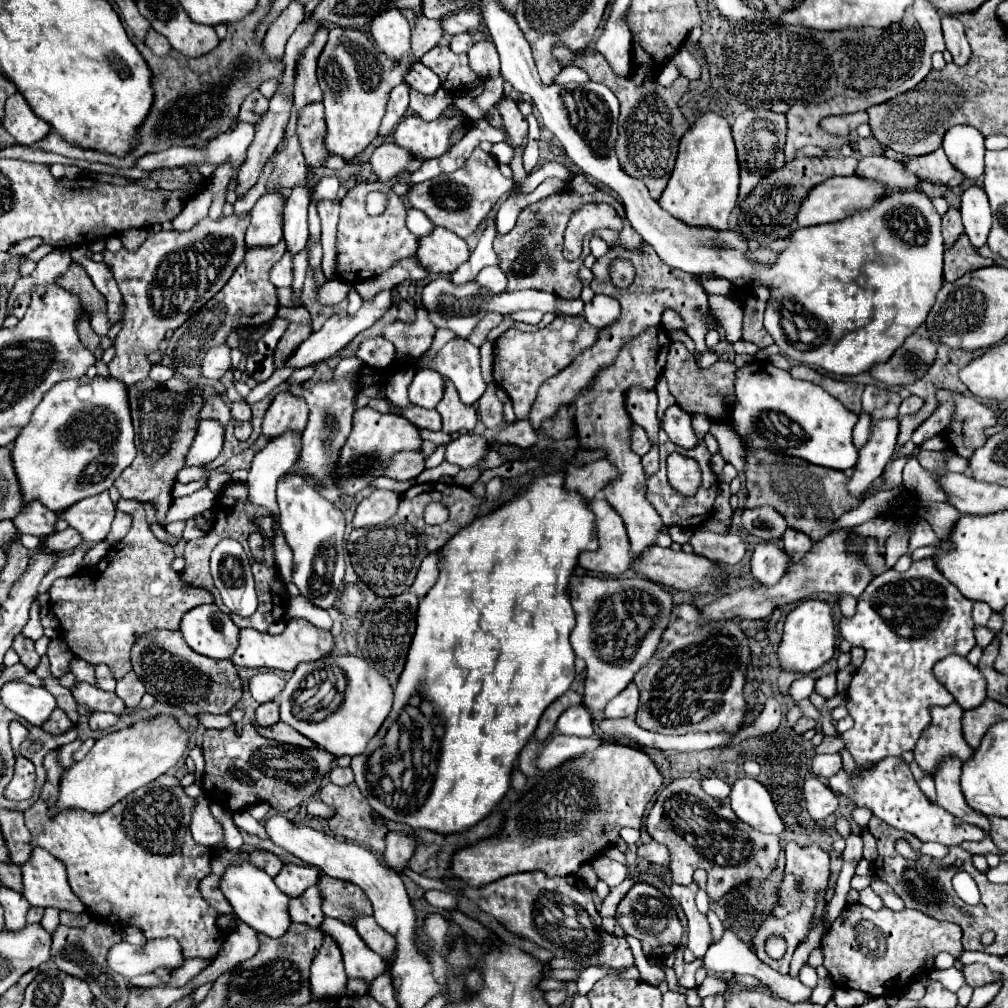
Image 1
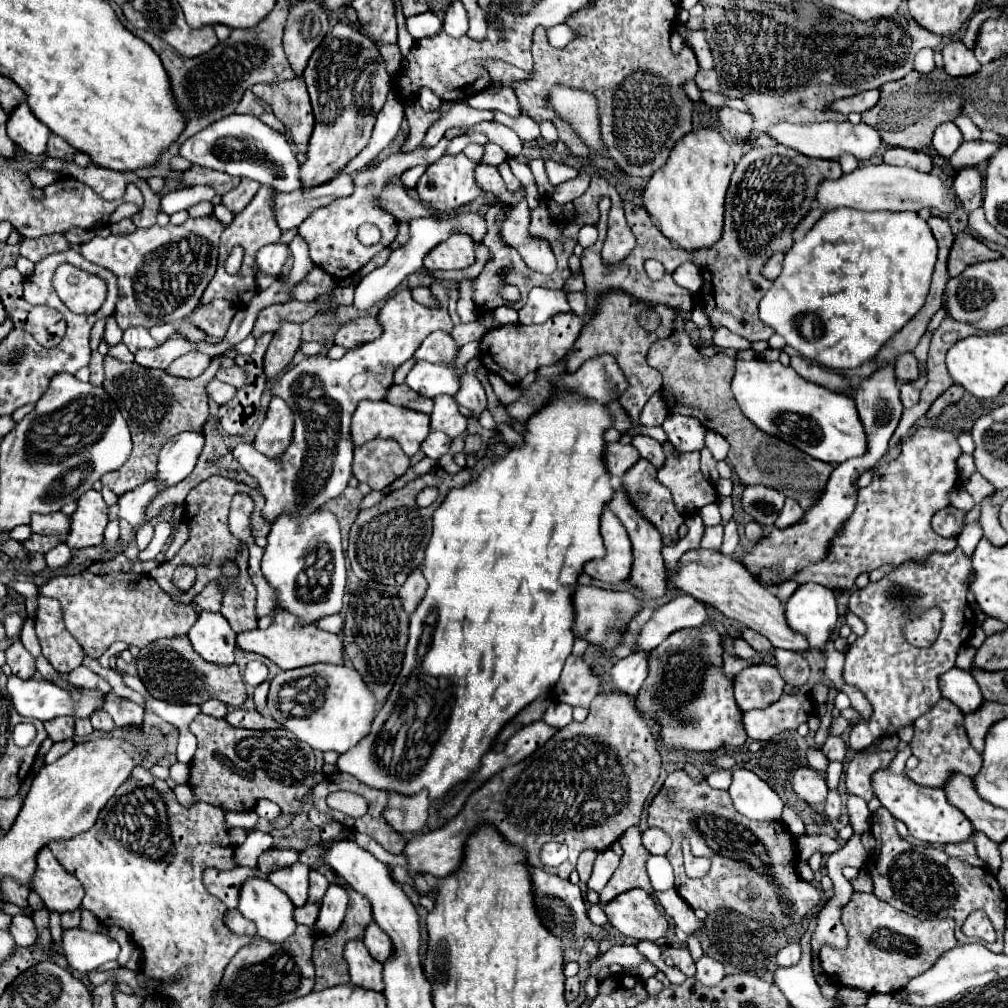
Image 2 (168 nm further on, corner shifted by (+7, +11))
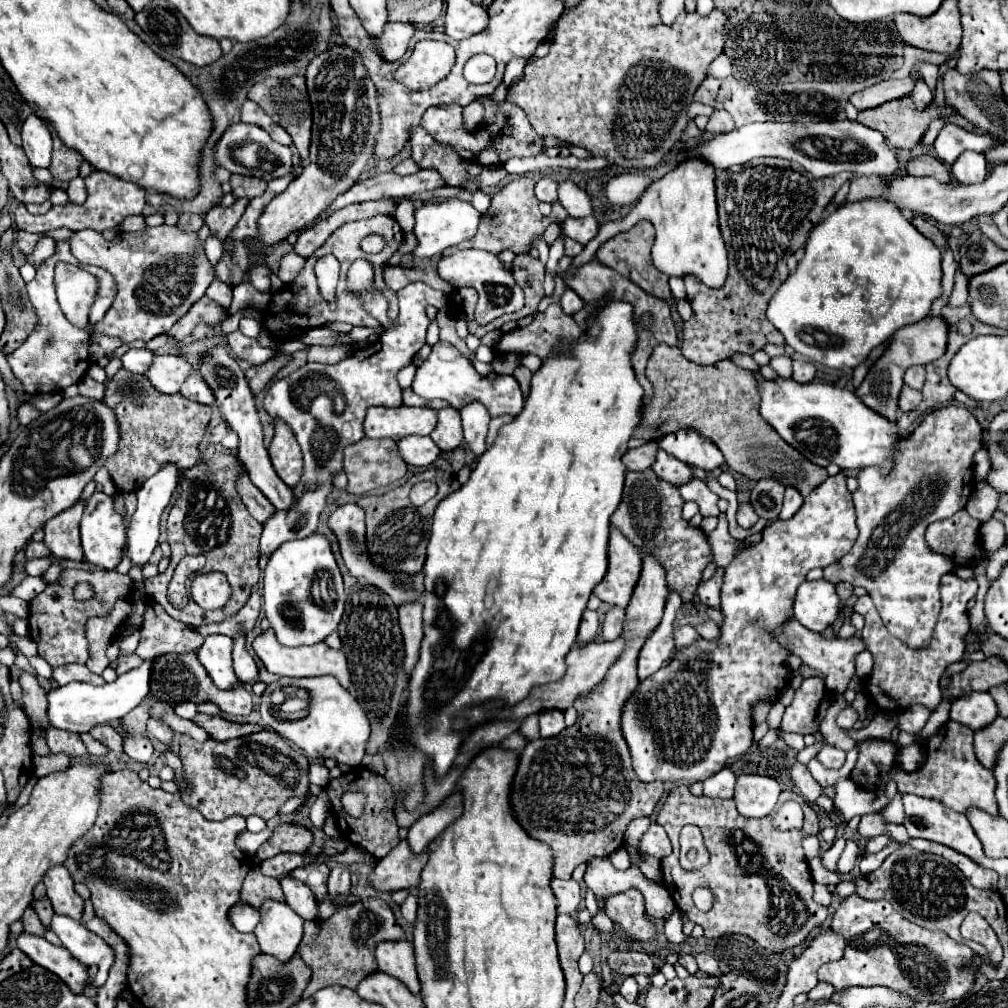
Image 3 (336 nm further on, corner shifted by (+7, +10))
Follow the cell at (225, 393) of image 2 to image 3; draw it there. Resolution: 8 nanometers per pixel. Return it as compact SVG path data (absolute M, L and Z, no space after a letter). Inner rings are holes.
M193 370L193 374L183 382L179 394L193 400L193 402L199 402L199 404L207 404L207 406L215 404L215 396L209 390L209 386L205 384L205 380L201 378L199 370Z

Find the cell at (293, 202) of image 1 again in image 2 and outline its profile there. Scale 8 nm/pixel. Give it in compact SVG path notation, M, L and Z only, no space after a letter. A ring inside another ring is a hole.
M271 243L257 253L257 265L269 275L281 275L281 267L285 265L287 255L289 255L289 245Z

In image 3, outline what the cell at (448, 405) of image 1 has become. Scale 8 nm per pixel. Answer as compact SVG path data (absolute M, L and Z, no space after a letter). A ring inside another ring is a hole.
M447 406L443 410L437 410L439 422L433 430L431 438L439 446L441 452L451 452L463 442L463 430L461 430L461 416L455 408Z

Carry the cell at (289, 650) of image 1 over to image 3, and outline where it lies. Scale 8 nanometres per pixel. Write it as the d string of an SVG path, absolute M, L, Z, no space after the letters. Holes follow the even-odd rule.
M267 630L265 634L257 636L253 642L255 654L261 658L265 664L267 672L277 674L277 676L293 676L293 678L307 678L307 676L335 676L343 688L349 688L349 668L347 668L347 658L343 650L331 650L327 648L325 642L313 644L313 646L299 646L299 648L285 648L277 642L273 636L273 630Z

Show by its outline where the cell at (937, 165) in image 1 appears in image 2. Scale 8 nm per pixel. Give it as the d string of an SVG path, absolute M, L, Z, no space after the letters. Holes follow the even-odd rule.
M965 141L957 153L953 153L949 159L945 159L945 165L953 171L961 169L961 167L973 167L977 163L987 161L995 151L997 151L999 143L987 143L987 141Z

